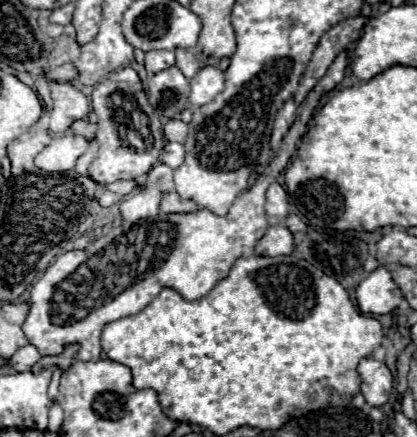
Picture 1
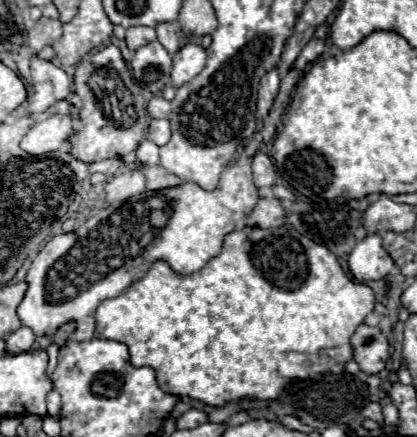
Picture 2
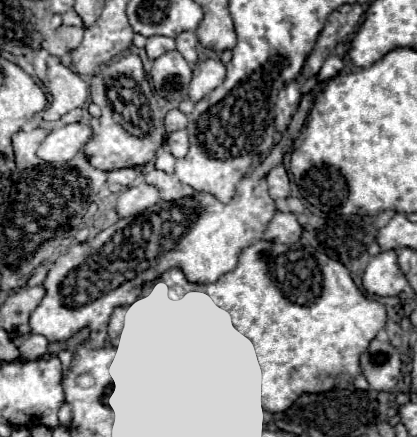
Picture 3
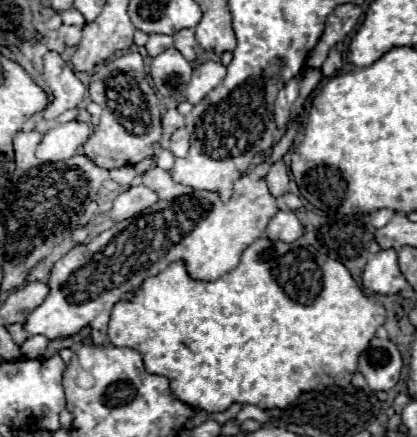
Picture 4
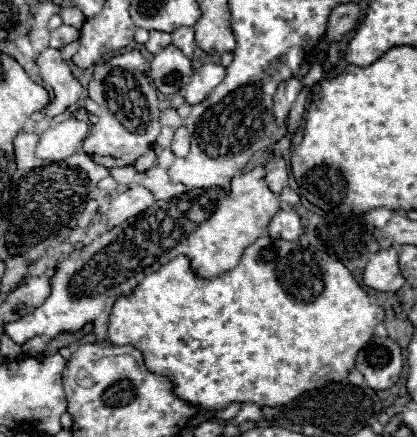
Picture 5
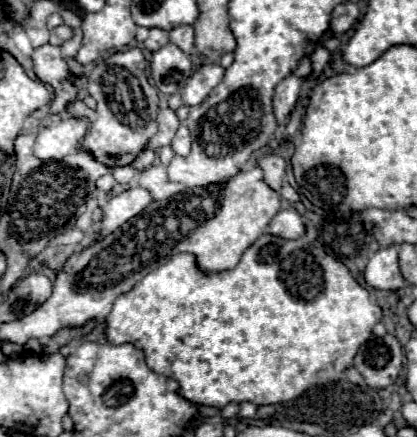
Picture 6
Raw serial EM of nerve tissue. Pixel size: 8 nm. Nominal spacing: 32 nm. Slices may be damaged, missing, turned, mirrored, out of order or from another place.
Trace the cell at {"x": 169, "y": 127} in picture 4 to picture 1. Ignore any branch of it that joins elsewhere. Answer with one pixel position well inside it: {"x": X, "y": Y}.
{"x": 176, "y": 131}

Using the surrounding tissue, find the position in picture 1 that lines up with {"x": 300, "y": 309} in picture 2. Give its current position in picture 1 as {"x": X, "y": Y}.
{"x": 307, "y": 337}

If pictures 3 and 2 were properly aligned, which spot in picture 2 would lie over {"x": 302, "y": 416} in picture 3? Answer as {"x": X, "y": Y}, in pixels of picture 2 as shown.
{"x": 292, "y": 400}

